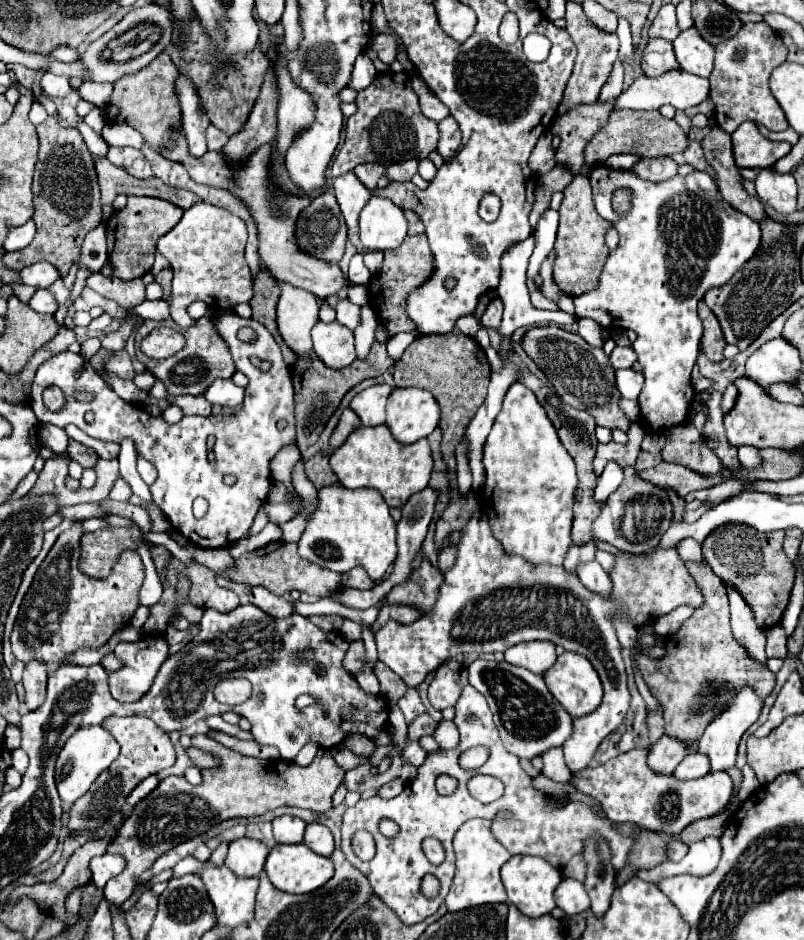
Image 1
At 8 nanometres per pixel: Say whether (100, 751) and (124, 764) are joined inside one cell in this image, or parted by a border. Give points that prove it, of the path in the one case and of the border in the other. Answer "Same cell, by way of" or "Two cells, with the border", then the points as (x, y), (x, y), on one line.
Two cells, with the border (89, 790), (103, 771), (113, 767), (115, 759), (117, 759), (120, 753), (120, 745), (101, 725)

